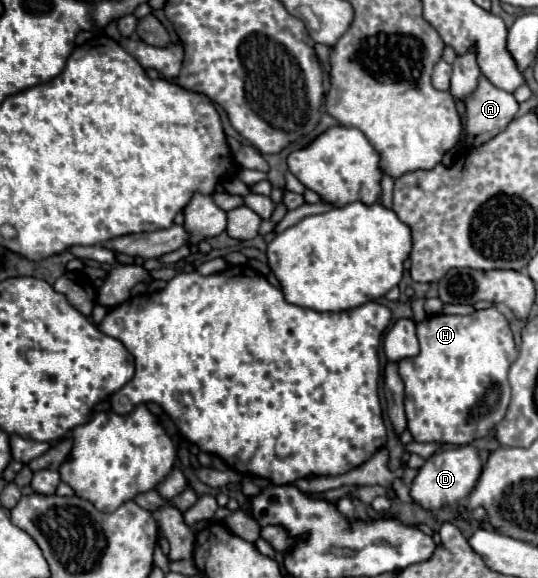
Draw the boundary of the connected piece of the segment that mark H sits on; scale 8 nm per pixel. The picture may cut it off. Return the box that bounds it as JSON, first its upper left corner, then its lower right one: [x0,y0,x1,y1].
[398,309,518,445]

